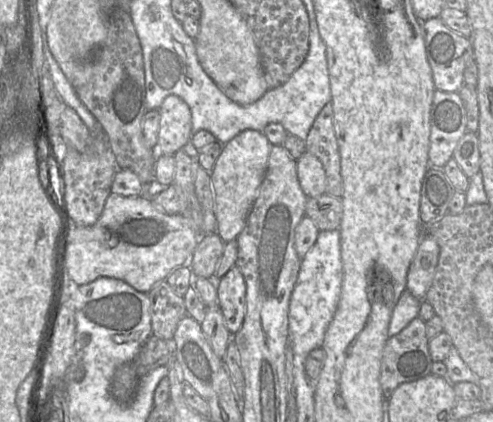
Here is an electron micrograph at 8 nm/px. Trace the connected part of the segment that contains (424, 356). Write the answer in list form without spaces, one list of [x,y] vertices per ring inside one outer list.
[[[419,316],[414,318],[401,332],[389,337],[382,353],[380,383],[385,398],[404,382],[411,382],[432,374],[433,360],[429,352],[426,322]]]

